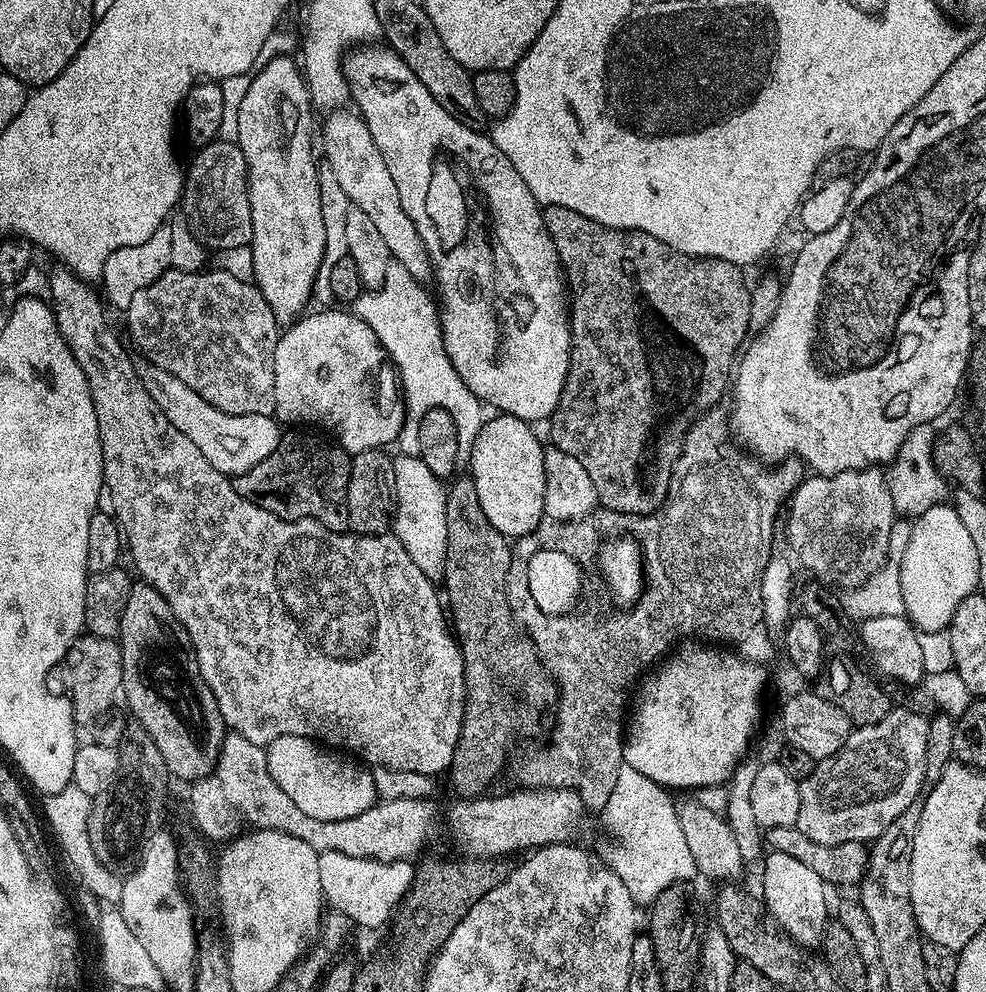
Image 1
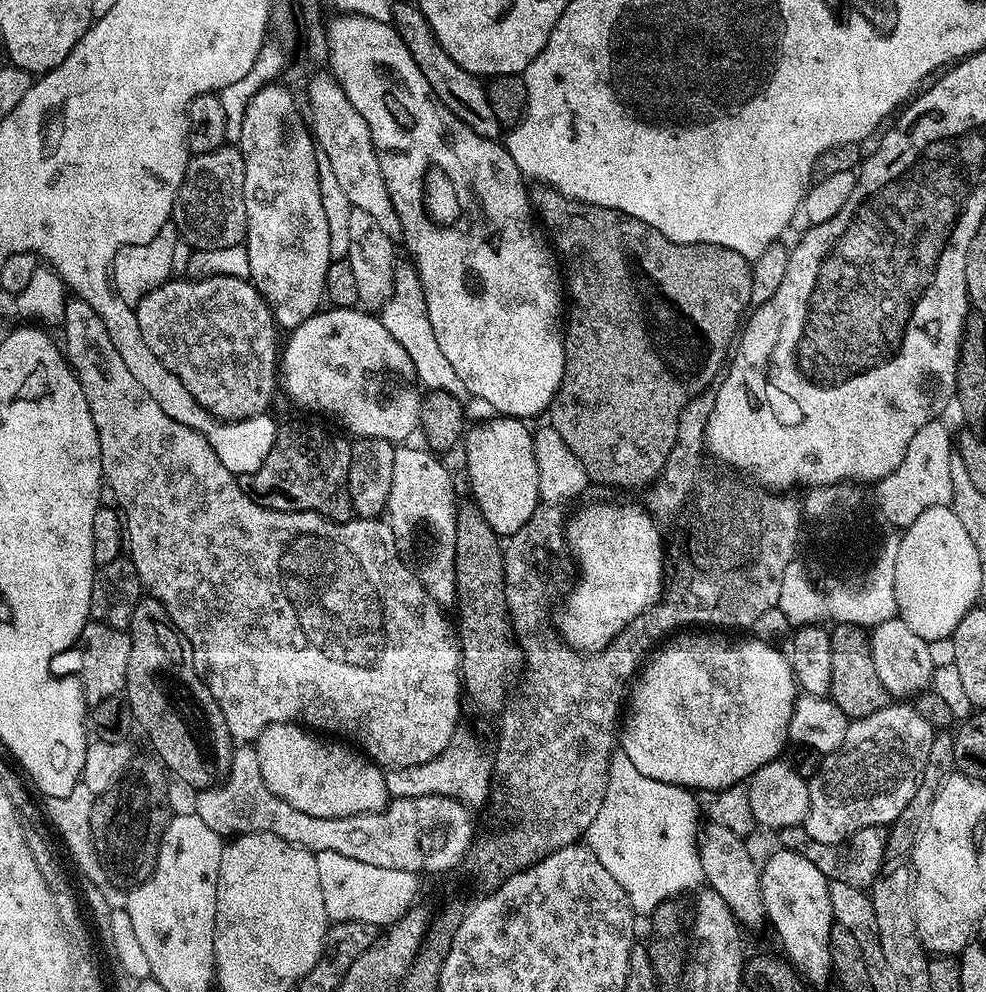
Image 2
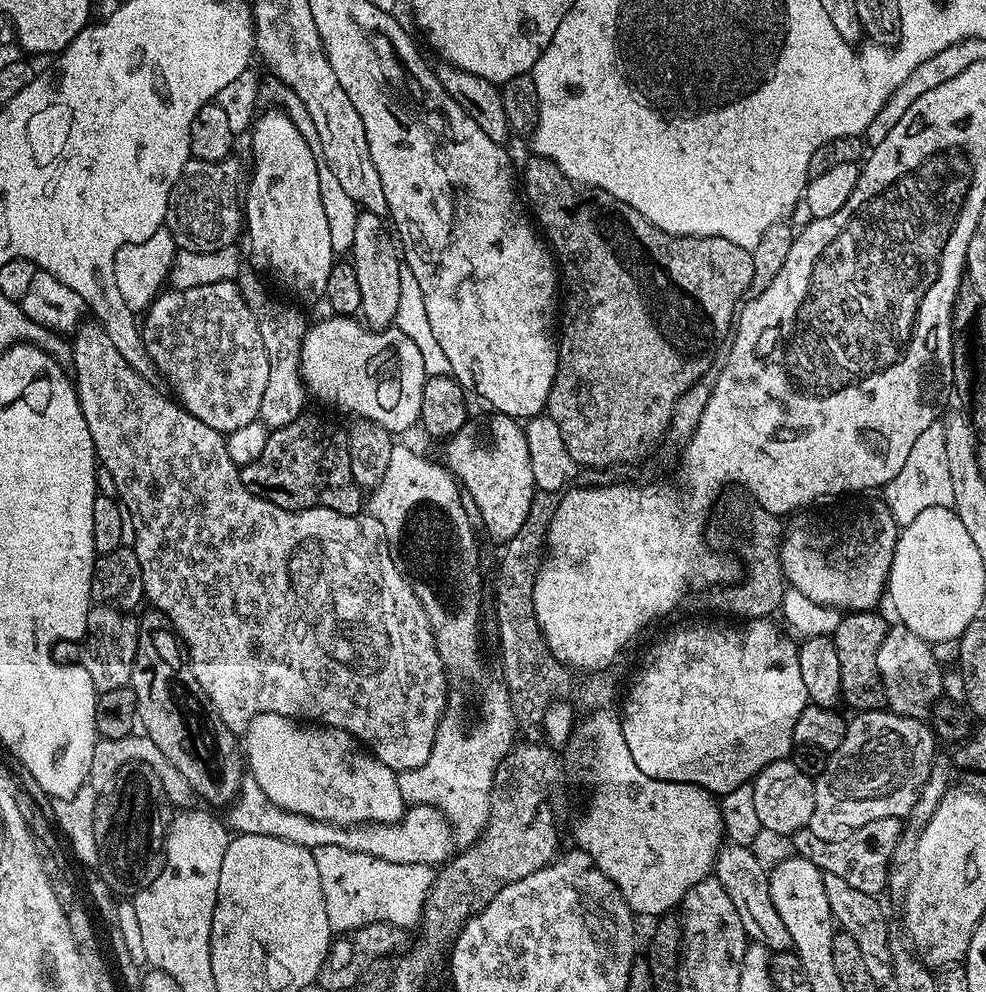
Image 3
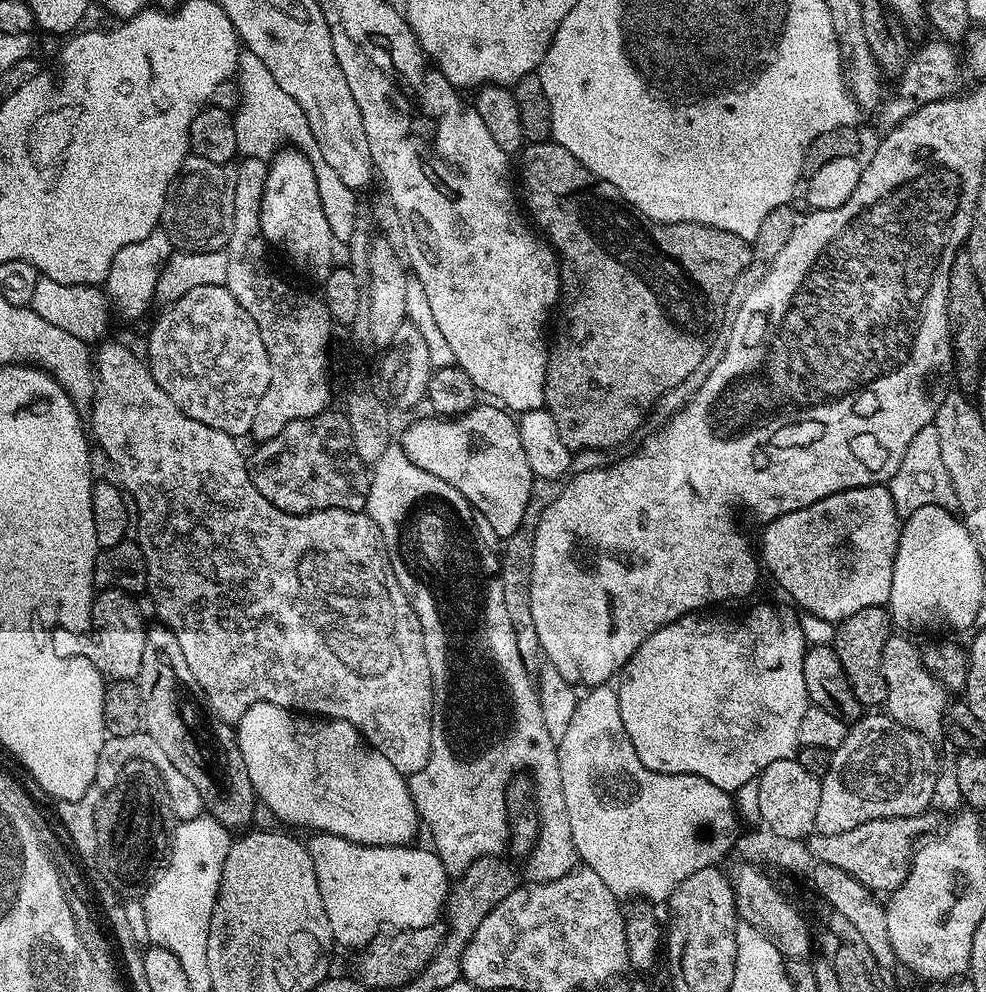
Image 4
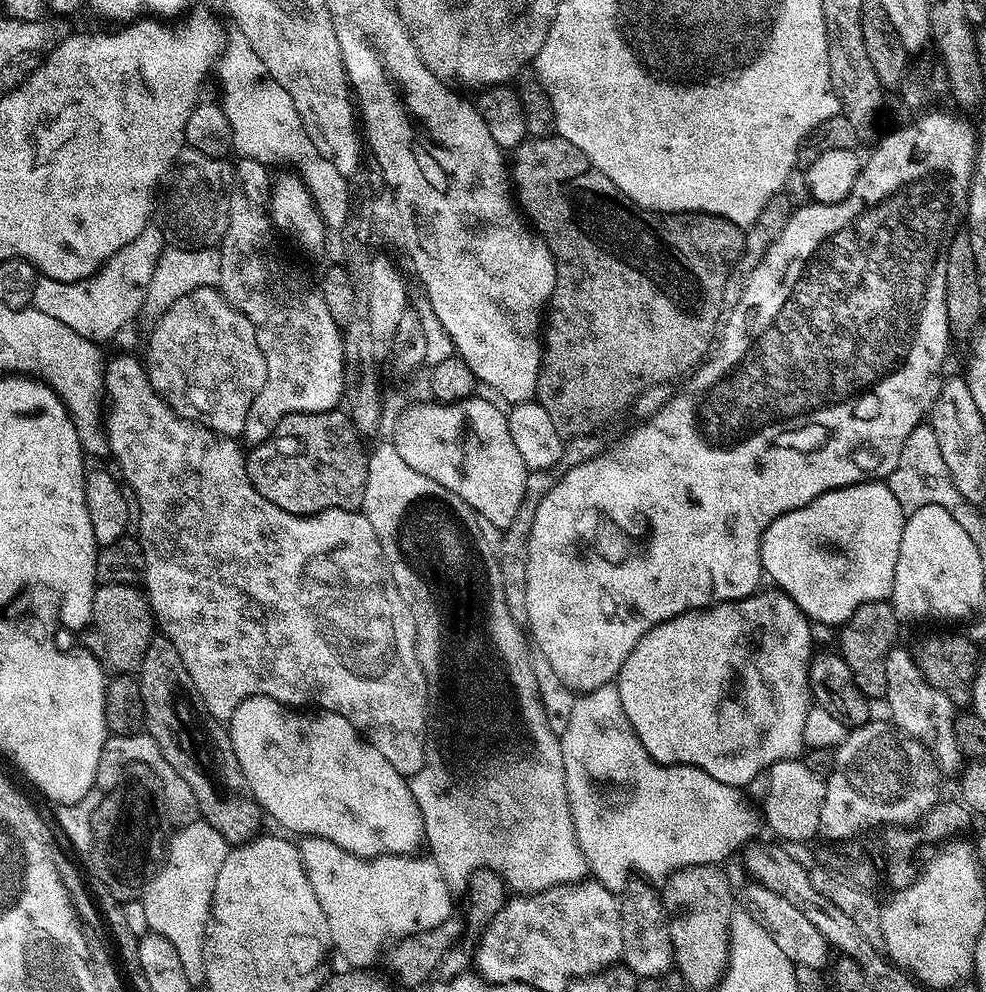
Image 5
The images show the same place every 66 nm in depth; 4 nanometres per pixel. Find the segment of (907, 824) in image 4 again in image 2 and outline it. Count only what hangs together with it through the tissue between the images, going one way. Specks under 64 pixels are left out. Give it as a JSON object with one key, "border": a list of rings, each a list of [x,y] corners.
{"border":[[[803,826],[779,829],[779,847],[802,854],[826,874],[830,882],[846,882],[846,886],[869,889],[880,872],[884,861],[885,846],[888,841],[888,831],[885,827],[864,827],[856,831],[841,844],[827,844],[817,840],[809,840],[808,831]]]}

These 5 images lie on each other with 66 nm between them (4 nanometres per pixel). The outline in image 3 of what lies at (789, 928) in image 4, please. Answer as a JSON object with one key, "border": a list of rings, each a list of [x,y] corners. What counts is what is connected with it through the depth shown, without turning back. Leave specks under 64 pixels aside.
{"border":[[[725,843],[715,857],[714,875],[722,882],[726,894],[730,894],[730,902],[734,902],[734,910],[738,910],[738,918],[742,918],[742,926],[753,933],[757,932],[759,943],[769,953],[787,952],[792,948],[790,934],[782,918],[778,918],[778,910],[774,910],[774,902],[770,902],[768,889],[768,872],[759,868],[749,847]]]}

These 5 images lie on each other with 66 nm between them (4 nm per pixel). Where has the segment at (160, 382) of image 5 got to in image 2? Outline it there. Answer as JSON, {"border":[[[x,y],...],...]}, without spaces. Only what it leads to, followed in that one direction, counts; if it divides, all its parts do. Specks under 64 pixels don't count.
{"border":[[[236,277],[170,278],[165,284],[146,293],[134,307],[138,318],[138,330],[142,330],[142,338],[146,338],[146,346],[150,346],[150,350],[154,350],[158,362],[162,362],[162,366],[166,366],[166,370],[170,370],[174,374],[178,374],[178,378],[182,378],[182,386],[186,386],[186,390],[190,390],[190,394],[194,394],[198,406],[202,406],[218,420],[245,420],[265,415],[269,411],[272,395],[278,392],[278,340],[276,344],[275,334],[278,332],[278,325],[273,320],[272,312],[262,298],[262,294],[258,294],[258,290],[251,282]]]}

